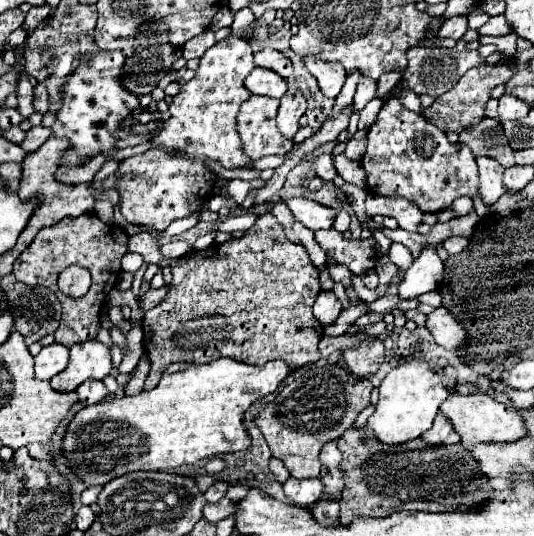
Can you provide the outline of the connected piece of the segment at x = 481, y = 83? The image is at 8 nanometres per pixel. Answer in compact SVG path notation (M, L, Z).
M508 61L508 63L500 63L500 65L480 65L480 67L472 67L460 81L454 89L450 89L448 93L440 95L434 105L430 109L424 109L422 115L432 121L436 127L440 127L442 131L456 131L460 133L462 129L466 127L472 127L472 125L478 125L486 115L484 115L484 109L486 109L486 101L490 99L492 95L492 89L498 87L498 85L504 85L506 81L510 81L516 73L516 63L514 61Z

